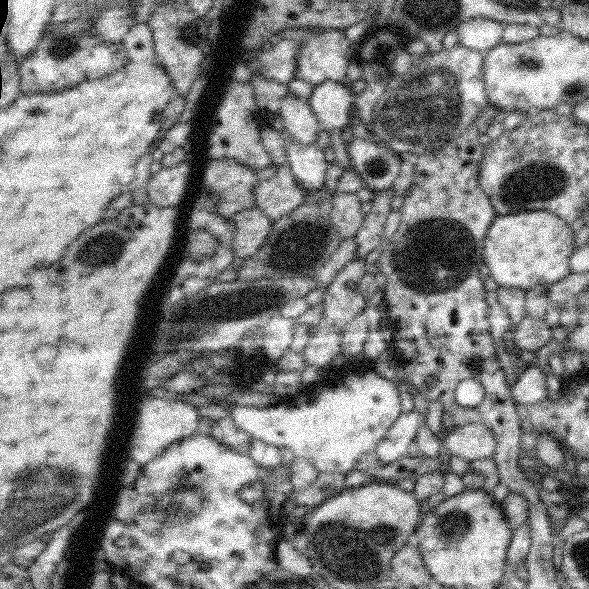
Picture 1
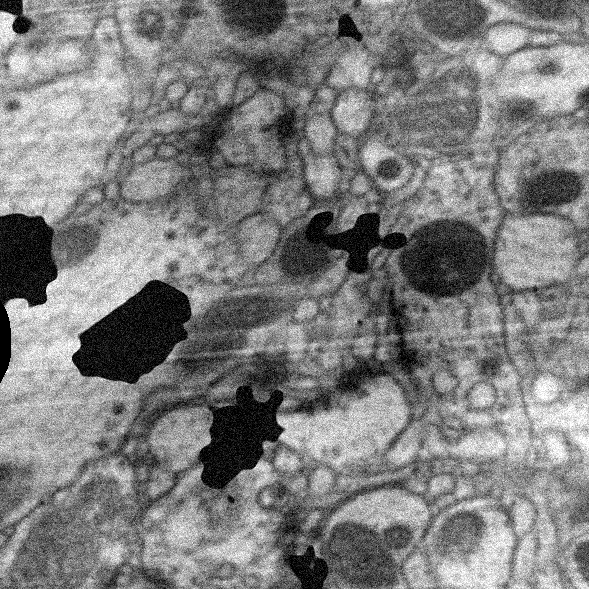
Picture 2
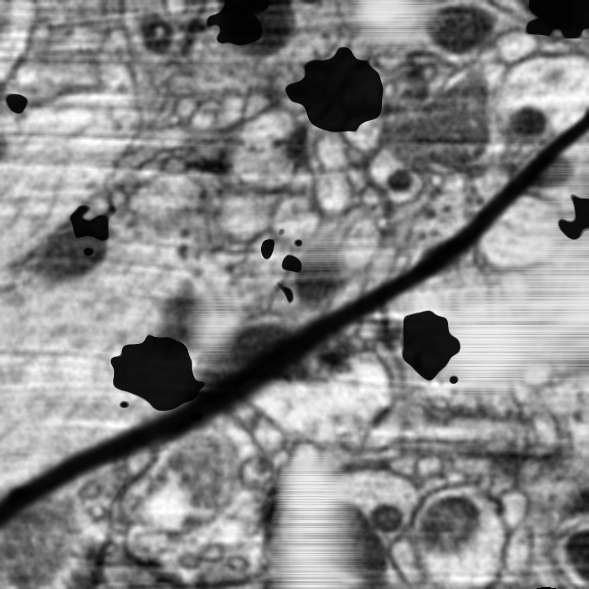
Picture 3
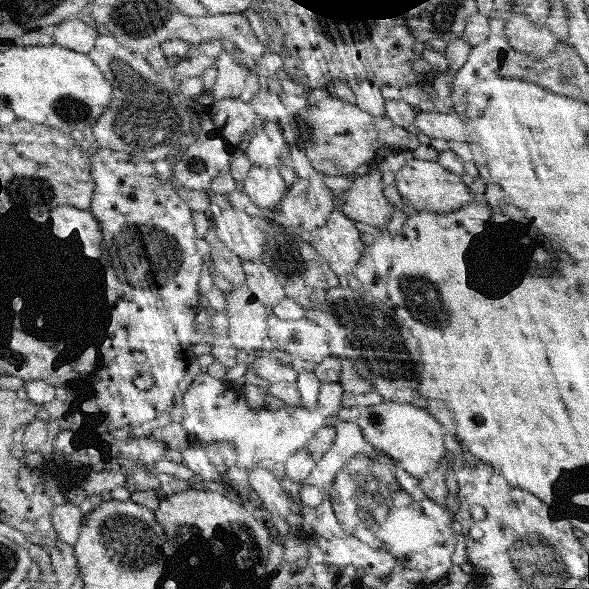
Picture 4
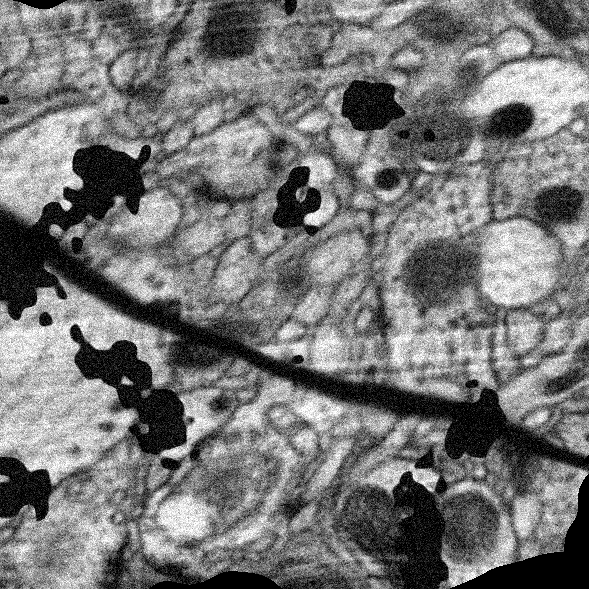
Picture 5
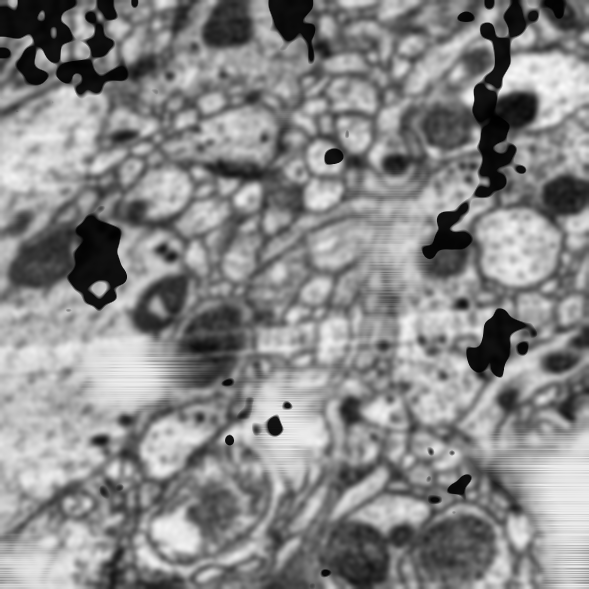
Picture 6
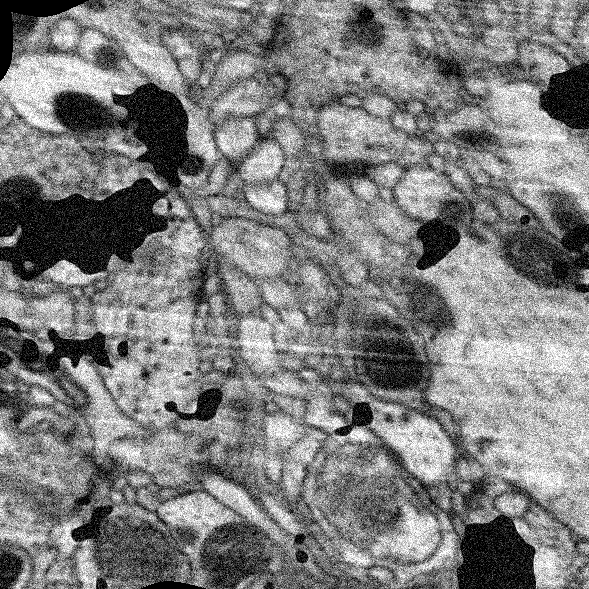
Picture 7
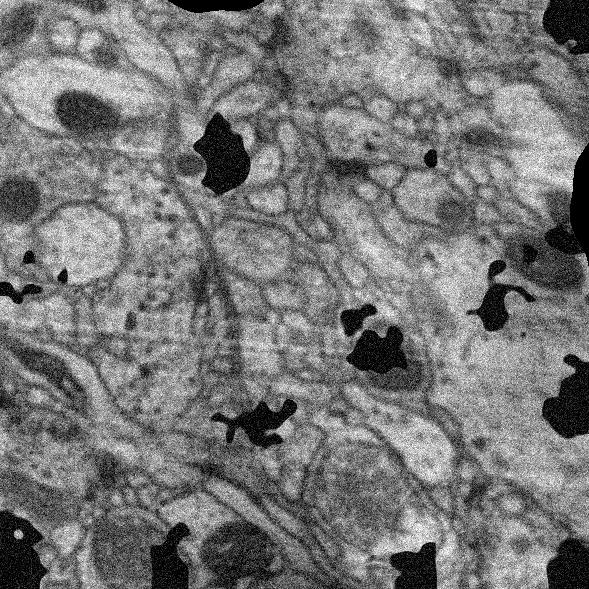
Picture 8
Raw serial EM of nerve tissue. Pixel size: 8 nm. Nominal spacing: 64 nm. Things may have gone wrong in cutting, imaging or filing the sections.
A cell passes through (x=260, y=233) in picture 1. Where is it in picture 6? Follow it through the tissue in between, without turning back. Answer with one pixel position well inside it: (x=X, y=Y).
(x=238, y=263)

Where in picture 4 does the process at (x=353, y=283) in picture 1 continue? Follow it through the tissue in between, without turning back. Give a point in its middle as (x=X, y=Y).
(x=247, y=331)

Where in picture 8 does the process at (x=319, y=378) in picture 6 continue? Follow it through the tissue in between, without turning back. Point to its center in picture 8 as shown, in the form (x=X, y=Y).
(x=317, y=392)

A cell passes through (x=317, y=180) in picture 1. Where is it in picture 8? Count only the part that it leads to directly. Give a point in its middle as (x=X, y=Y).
(x=273, y=200)

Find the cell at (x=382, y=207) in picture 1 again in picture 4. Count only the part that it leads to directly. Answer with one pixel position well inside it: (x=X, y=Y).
(x=228, y=265)

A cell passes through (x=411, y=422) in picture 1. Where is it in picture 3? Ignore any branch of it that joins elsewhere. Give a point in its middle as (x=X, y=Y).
(x=388, y=432)

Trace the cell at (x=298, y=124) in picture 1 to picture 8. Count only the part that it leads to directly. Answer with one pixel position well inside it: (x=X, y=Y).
(x=265, y=168)

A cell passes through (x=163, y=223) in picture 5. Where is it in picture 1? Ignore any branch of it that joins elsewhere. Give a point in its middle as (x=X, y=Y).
(x=171, y=186)

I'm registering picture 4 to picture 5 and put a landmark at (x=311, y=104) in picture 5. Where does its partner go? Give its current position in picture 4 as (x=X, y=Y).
(x=271, y=90)

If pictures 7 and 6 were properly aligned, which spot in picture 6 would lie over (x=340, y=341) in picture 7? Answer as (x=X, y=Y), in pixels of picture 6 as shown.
(x=248, y=341)

